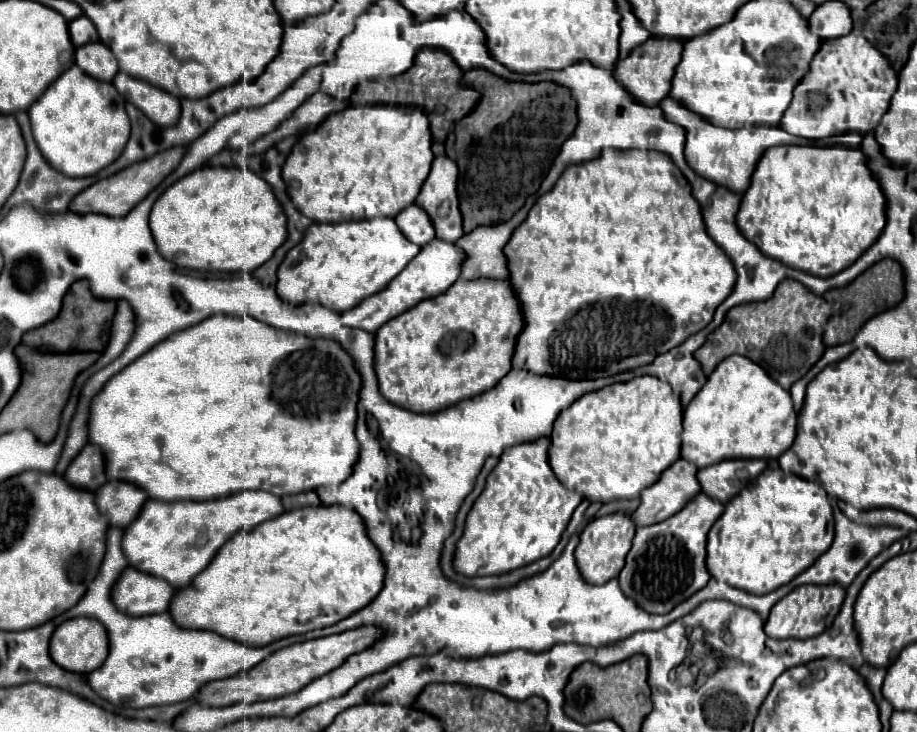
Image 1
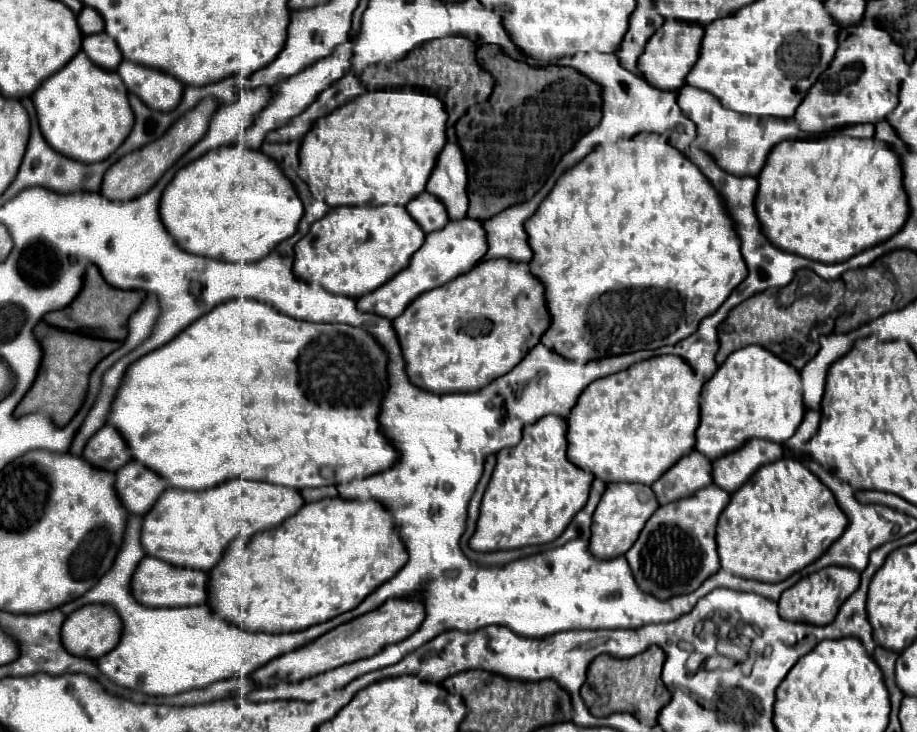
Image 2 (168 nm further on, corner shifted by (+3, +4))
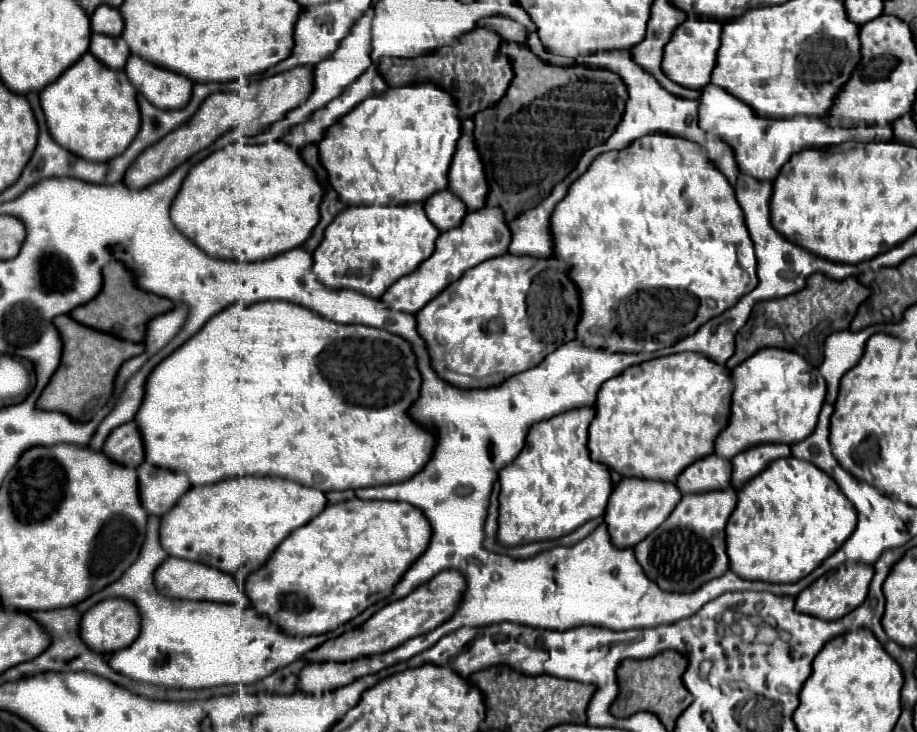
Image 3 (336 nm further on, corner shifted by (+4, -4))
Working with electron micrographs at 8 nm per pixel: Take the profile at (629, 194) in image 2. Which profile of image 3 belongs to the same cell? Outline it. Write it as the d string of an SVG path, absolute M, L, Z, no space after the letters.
M646 135L634 141L626 149L598 155L588 167L588 171L570 185L566 197L554 207L550 215L550 235L552 235L552 257L566 263L568 277L576 285L580 297L576 341L594 349L604 349L614 353L644 353L644 351L658 351L664 347L672 347L680 339L694 335L702 323L734 307L742 295L746 295L758 285L754 247L744 223L744 213L734 197L732 187L728 185L726 177L712 167L710 159L698 145L672 135Z

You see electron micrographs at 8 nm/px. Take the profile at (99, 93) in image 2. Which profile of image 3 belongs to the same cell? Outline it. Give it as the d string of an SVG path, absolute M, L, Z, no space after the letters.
M90 53L40 91L40 105L52 139L86 161L102 163L118 157L140 129L136 89L126 81L122 71L106 69Z

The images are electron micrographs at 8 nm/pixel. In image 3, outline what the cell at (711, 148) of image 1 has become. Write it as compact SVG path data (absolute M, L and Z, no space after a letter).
M706 85L700 95L698 105L698 127L702 131L716 133L718 139L722 139L726 145L732 147L736 165L742 173L758 179L758 181L774 181L778 177L780 167L790 159L792 153L798 149L810 149L810 147L826 147L826 145L838 145L844 141L858 141L858 143L870 143L870 141L890 141L892 139L892 127L890 125L874 125L864 129L838 129L832 127L826 117L794 117L794 119L764 119L758 117L748 105L726 93L724 89L716 85Z

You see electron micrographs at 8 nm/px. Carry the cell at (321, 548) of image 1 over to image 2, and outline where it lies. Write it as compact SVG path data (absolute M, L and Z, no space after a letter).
M333 497L333 499L321 499L321 501L315 501L315 503L307 503L301 507L301 511L297 511L293 517L289 517L283 525L275 527L275 529L269 529L265 533L257 533L245 549L237 549L237 545L231 545L227 549L227 553L223 555L223 559L219 561L219 565L215 565L211 571L209 571L209 605L211 609L227 623L235 623L235 625L241 625L243 629L249 629L249 631L263 631L263 633L285 633L285 631L303 631L311 625L317 625L317 623L323 623L323 621L329 621L345 611L351 611L355 609L369 593L373 593L379 585L383 585L387 579L391 579L403 565L407 563L407 549L403 545L403 541L399 539L397 535L397 523L395 519L391 517L389 509L385 509L379 501L375 499L365 499L365 501L359 501L359 499L341 499L341 497Z

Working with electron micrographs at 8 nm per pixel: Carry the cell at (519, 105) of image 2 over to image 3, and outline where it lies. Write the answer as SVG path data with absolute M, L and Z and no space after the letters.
M502 43L498 49L512 63L514 81L510 83L506 95L490 109L474 115L474 141L476 149L484 163L484 173L488 179L490 193L486 197L486 207L500 207L504 211L504 219L512 221L528 207L538 205L542 197L546 197L552 187L562 181L576 165L582 153L598 143L604 143L610 133L616 129L618 119L622 119L622 109L626 103L626 87L616 73L602 69L584 69L570 67L560 69L542 63L534 57L528 47L518 43Z

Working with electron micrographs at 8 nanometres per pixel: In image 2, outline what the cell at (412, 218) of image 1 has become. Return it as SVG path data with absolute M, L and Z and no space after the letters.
M423 191L419 197L409 201L407 211L411 213L411 217L415 221L419 221L419 225L425 229L425 233L443 229L449 221L445 205L435 195L431 195L429 191Z

